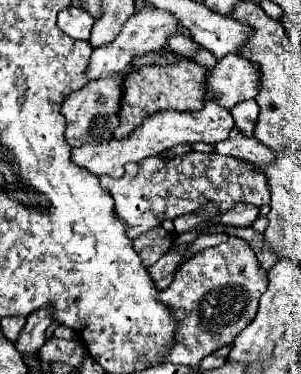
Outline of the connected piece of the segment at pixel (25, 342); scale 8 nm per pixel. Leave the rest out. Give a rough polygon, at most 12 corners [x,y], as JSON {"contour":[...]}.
{"contour":[[44,306],[30,318],[16,342],[22,354],[38,352],[52,324],[54,308]]}

